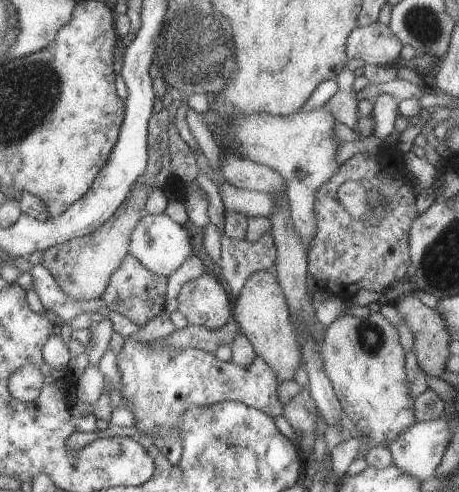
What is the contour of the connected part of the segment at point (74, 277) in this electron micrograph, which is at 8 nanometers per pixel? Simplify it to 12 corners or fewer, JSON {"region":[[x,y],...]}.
{"region":[[132,185],[92,233],[42,251],[40,265],[72,301],[100,298],[147,213]]}

